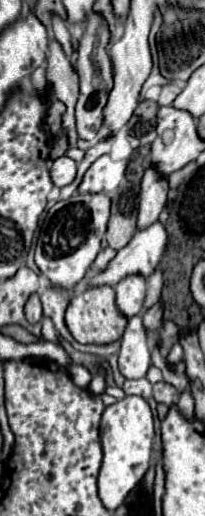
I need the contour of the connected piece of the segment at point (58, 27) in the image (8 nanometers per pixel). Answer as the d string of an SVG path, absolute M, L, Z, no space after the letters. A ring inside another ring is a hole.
M52 16L52 30L54 30L54 36L56 40L62 44L64 52L70 56L72 54L72 42L70 42L70 32L66 28L66 22L60 18L60 16Z

